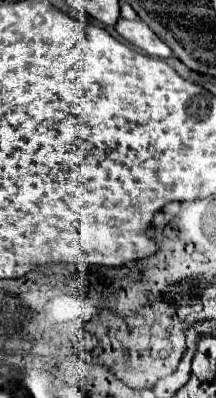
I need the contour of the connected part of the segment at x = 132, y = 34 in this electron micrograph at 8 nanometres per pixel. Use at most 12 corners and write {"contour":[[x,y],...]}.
{"contour":[[141,20],[117,22],[129,44],[147,56],[165,60],[173,54]]}

